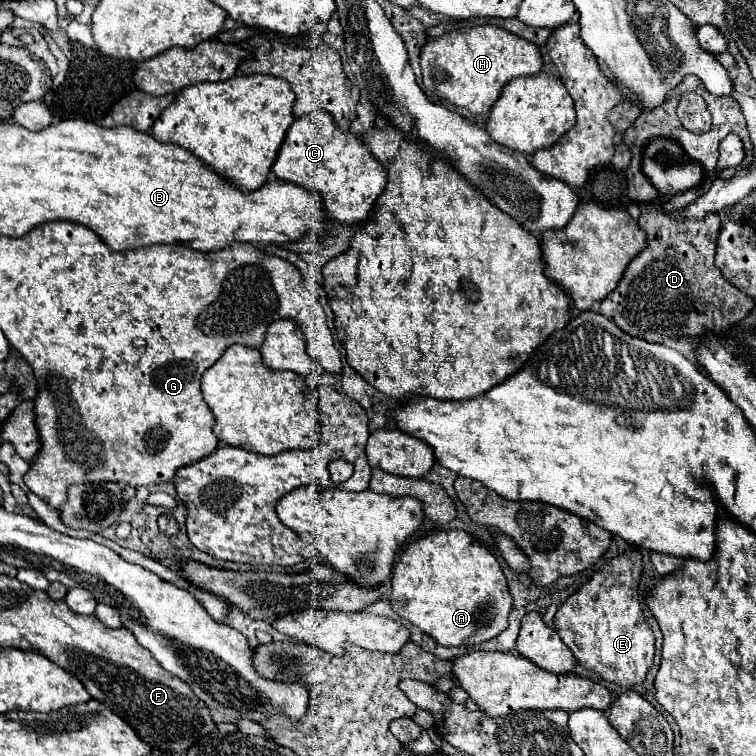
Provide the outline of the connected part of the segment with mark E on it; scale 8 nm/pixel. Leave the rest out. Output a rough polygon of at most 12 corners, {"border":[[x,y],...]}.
{"border":[[636,548],[556,612],[578,664],[632,688],[654,660]]}

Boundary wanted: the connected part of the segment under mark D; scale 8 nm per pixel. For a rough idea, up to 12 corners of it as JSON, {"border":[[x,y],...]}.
{"border":[[642,212],[600,314],[658,344],[748,316],[714,266],[718,214]]}

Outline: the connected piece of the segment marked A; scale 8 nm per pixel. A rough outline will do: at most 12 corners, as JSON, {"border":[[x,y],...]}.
{"border":[[468,532],[410,540],[392,608],[442,646],[508,626],[496,556]]}

